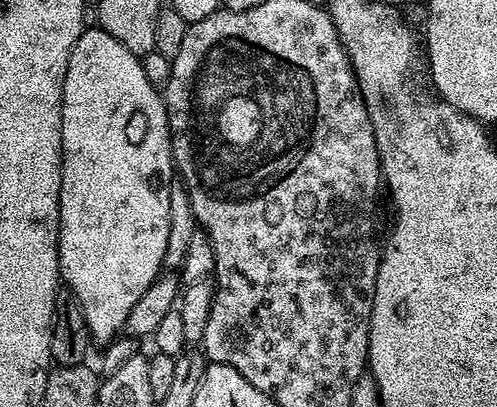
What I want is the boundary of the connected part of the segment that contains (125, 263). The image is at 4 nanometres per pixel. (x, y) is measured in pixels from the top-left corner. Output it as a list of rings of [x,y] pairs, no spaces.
[[[96,26],[86,27],[79,42],[71,50],[71,58],[67,62],[67,78],[63,82],[63,98],[61,99],[61,193],[59,194],[59,234],[57,235],[57,261],[61,267],[59,273],[64,287],[70,288],[79,302],[89,327],[90,337],[94,341],[108,342],[124,329],[127,318],[131,314],[131,306],[143,298],[147,286],[154,284],[162,275],[164,250],[167,248],[168,234],[168,200],[166,189],[157,188],[153,179],[158,176],[165,182],[172,181],[175,176],[173,167],[173,141],[169,139],[169,119],[165,113],[165,101],[162,93],[151,82],[147,82],[147,74],[143,74],[141,57],[131,54],[123,42],[115,42],[111,34],[107,34]]]

